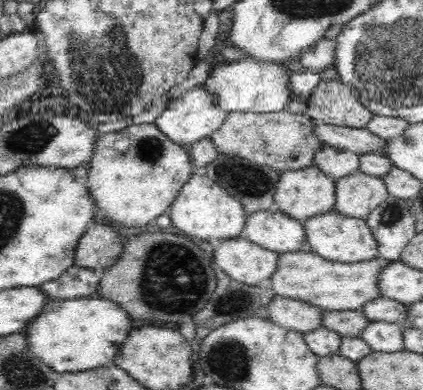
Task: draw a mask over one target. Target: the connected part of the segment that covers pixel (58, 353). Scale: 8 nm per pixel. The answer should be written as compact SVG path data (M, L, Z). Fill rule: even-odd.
M98 296L73 300L52 300L24 333L30 348L58 373L79 372L110 365L124 340L134 330L133 317L119 304Z

